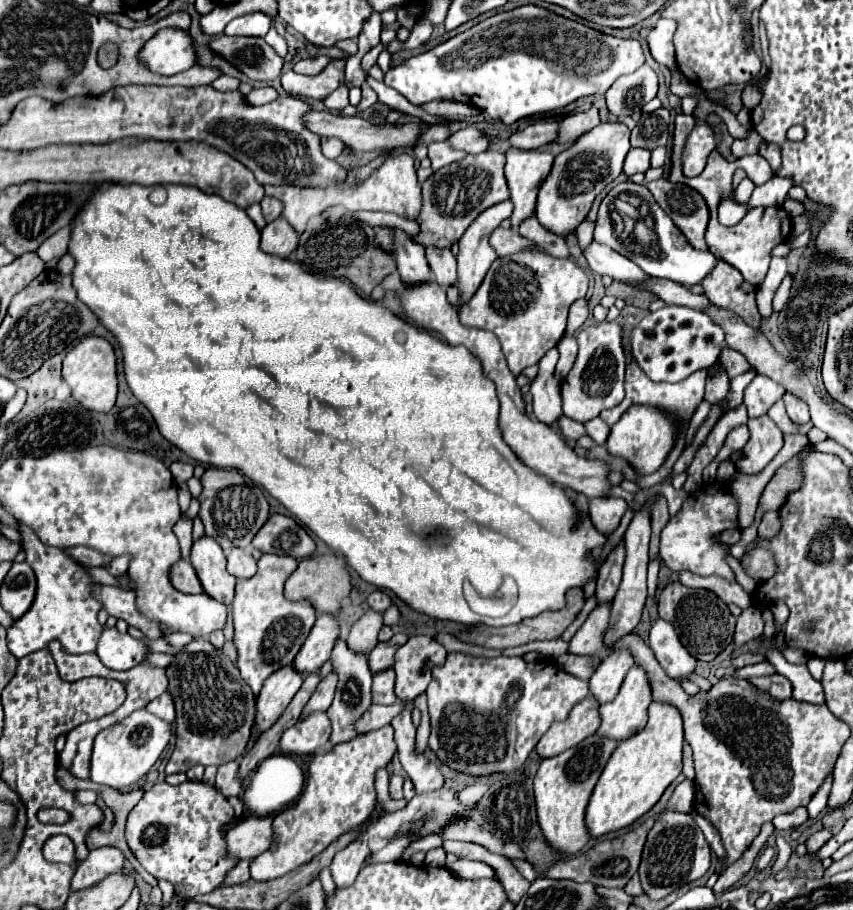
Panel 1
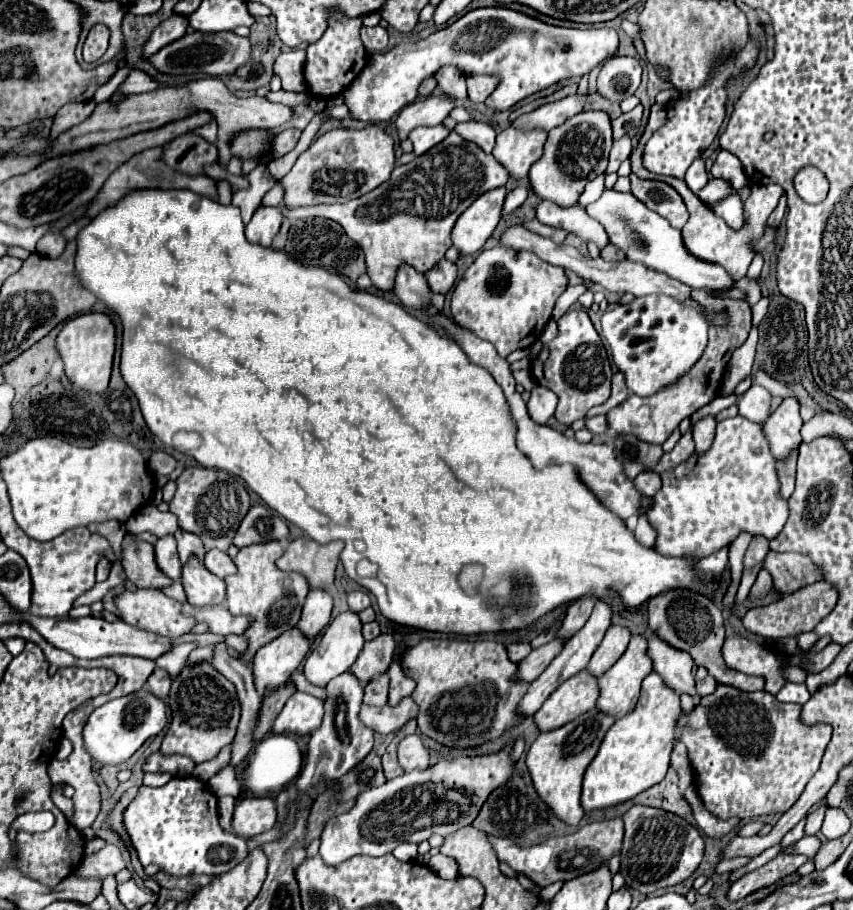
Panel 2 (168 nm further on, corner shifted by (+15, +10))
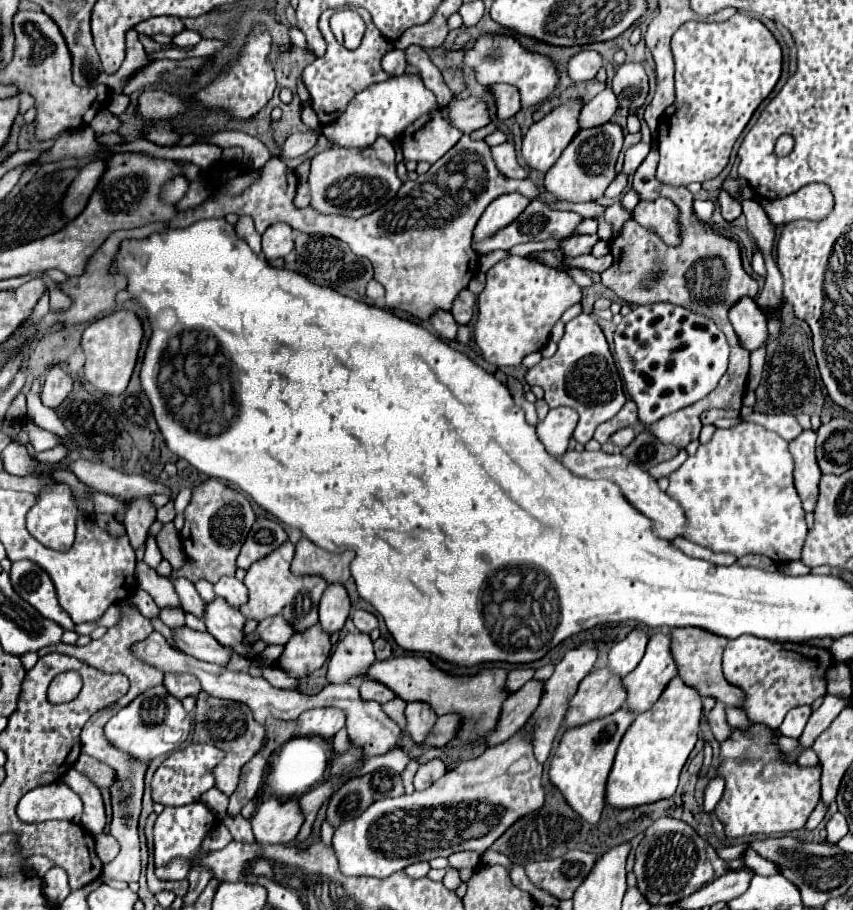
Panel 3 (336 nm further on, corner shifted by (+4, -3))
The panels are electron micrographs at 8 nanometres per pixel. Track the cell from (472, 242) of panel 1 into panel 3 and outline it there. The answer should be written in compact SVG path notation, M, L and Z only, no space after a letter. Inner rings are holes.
M502 195L500 199L494 199L490 207L482 213L476 229L474 229L474 241L484 241L492 235L496 235L500 229L508 227L530 203L530 199L522 195Z

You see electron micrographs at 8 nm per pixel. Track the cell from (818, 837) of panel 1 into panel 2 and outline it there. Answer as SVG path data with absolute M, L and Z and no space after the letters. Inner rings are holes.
M821 804L819 808L815 808L815 810L807 816L807 826L805 826L805 834L807 834L807 836L815 836L815 834L821 830L825 812L827 812L827 806Z

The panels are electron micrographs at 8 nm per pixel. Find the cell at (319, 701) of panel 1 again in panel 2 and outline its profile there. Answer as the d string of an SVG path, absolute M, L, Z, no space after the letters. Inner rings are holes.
M343 612L339 614L325 630L325 634L321 636L321 642L317 644L317 648L311 650L311 654L305 660L305 676L311 684L317 686L327 686L327 682L331 678L335 678L337 674L343 674L345 670L349 670L353 666L353 662L357 660L359 652L363 650L363 636L361 636L361 620L355 612Z

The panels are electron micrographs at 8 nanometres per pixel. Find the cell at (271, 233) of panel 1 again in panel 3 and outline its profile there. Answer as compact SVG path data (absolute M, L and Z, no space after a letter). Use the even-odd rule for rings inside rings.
M276 223L268 227L262 235L262 255L266 259L286 257L294 249L294 231L288 223Z

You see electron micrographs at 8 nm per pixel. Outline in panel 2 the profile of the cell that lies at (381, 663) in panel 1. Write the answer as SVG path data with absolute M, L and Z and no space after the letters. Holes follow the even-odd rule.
M381 634L379 638L375 638L371 642L365 642L357 662L349 670L365 686L373 678L379 678L381 674L385 674L389 670L393 652L395 652L393 636L391 634Z

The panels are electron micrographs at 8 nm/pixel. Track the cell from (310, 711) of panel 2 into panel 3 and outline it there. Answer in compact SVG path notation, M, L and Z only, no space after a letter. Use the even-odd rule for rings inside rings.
M316 709L298 717L298 733L304 737L332 739L344 723L346 717L340 709Z

